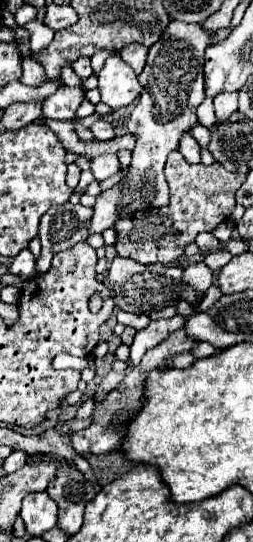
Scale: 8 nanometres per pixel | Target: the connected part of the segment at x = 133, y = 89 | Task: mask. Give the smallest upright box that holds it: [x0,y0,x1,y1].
[97,54,141,110]

